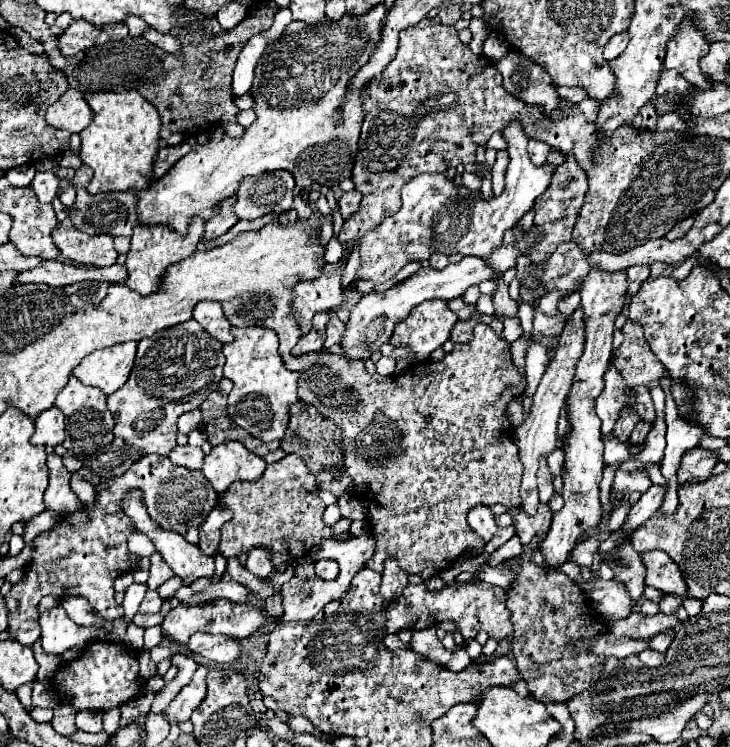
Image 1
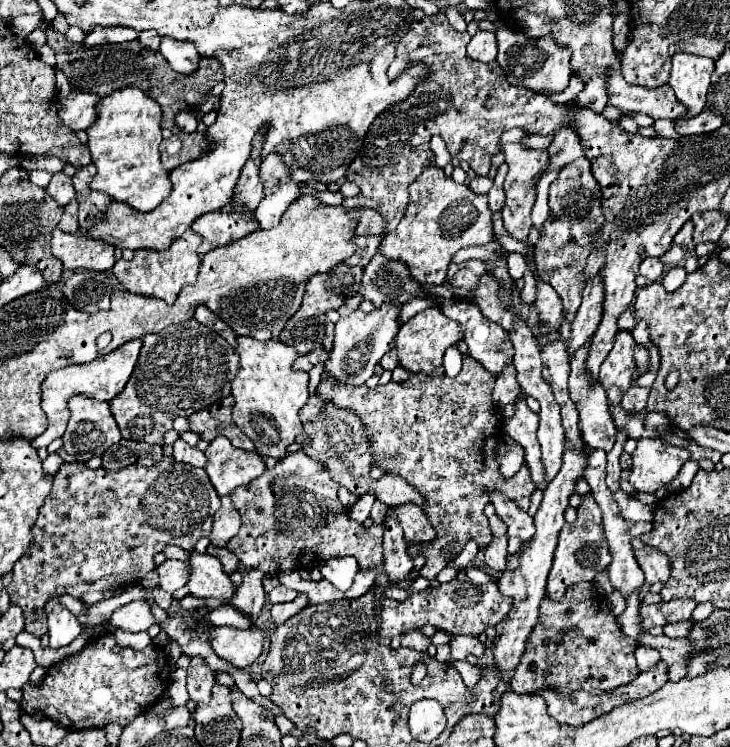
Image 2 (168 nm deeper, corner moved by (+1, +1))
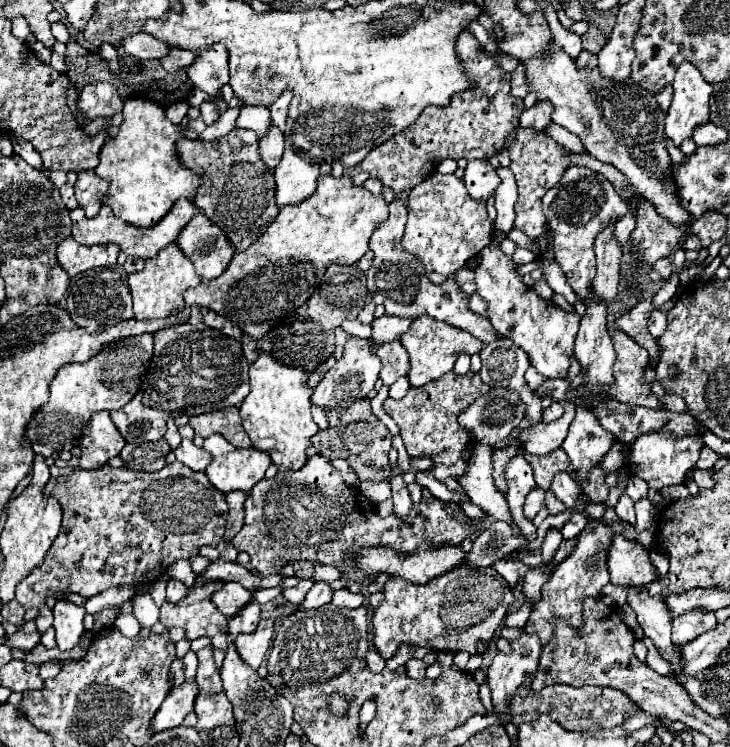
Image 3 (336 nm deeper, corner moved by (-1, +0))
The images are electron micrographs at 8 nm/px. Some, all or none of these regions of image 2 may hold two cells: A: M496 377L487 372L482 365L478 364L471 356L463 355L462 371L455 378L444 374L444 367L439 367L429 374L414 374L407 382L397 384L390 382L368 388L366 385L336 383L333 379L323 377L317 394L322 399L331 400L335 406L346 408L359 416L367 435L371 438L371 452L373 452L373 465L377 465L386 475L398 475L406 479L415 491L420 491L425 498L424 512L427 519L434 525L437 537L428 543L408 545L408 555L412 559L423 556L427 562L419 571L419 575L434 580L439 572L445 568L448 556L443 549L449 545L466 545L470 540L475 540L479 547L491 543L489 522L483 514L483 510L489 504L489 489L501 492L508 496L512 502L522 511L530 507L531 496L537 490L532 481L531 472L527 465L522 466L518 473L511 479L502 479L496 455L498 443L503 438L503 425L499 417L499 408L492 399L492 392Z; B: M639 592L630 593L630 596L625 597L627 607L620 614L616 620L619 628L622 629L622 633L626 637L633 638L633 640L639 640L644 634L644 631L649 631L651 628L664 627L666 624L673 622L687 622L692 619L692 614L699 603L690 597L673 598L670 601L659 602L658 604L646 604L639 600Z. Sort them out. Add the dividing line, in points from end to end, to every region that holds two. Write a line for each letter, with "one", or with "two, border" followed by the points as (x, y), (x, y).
A: one
B: two, border (642, 602), (638, 607), (638, 618), (639, 625), (643, 631)

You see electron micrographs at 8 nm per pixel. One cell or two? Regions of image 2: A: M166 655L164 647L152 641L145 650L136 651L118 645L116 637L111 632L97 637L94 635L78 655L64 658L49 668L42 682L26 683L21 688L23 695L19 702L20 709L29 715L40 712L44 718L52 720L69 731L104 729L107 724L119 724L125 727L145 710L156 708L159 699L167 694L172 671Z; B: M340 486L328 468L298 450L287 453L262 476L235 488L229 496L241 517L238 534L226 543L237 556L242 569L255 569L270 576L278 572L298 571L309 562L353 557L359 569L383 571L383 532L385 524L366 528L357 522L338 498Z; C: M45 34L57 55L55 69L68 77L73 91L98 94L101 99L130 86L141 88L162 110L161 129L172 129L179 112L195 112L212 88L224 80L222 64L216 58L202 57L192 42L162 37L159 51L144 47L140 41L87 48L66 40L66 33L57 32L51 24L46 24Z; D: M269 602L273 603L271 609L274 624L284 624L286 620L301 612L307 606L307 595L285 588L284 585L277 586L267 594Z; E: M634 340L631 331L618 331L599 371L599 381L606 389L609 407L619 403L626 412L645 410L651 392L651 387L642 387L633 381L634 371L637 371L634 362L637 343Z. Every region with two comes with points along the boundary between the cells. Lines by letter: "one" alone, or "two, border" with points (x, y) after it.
A: one
B: one
C: two, border (159, 51), (175, 71), (184, 74), (193, 72), (203, 57)
D: two, border (299, 593), (289, 601), (273, 603)
E: two, border (634, 382), (623, 393), (621, 400), (618, 402)

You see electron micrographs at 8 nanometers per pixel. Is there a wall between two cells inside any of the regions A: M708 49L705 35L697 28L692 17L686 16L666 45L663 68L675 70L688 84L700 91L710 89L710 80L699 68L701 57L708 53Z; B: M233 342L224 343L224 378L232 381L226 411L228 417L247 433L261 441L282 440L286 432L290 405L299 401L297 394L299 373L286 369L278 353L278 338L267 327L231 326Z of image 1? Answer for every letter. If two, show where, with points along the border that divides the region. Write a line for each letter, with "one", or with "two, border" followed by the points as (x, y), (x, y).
A: one
B: one

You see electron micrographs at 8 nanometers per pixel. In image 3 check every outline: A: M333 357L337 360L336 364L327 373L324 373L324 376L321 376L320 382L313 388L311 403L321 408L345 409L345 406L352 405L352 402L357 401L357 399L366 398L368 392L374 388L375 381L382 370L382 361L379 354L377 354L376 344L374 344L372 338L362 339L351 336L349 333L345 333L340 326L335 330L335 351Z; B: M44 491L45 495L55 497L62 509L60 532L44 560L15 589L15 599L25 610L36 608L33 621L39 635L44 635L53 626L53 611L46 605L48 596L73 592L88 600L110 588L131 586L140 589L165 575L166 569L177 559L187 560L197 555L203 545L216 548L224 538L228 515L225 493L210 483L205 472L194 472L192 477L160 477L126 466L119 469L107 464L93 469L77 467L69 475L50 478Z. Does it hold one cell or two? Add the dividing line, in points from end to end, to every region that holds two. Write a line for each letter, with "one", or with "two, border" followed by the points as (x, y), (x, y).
A: two, border (350, 335), (343, 345), (341, 356), (336, 359)
B: one

